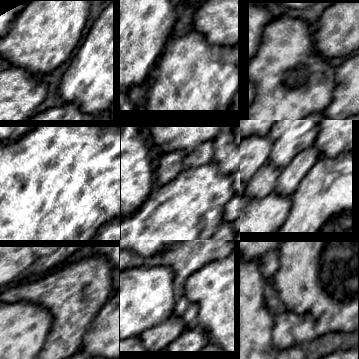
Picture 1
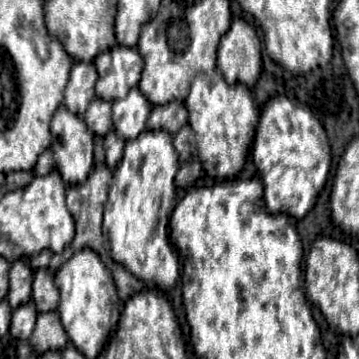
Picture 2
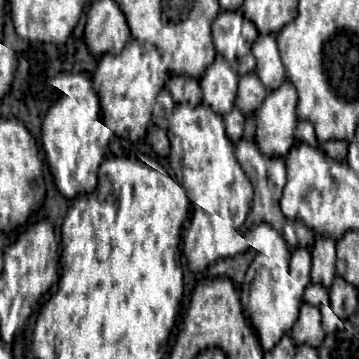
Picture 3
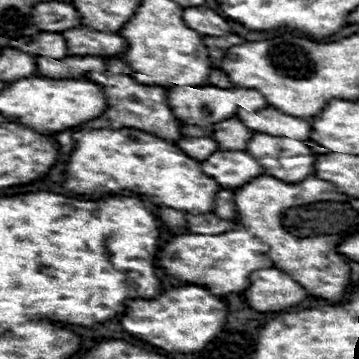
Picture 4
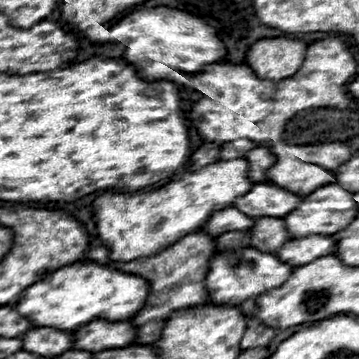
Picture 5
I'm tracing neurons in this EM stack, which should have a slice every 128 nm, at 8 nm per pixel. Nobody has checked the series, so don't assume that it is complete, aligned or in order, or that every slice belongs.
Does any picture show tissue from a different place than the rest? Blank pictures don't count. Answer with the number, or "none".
none

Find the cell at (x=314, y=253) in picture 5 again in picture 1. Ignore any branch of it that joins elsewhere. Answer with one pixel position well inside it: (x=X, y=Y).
(x=288, y=181)

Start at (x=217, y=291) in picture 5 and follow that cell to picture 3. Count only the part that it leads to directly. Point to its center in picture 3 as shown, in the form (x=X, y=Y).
(x=276, y=121)

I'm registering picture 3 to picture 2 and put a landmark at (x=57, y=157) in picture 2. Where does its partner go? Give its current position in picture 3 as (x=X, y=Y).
(x=291, y=129)

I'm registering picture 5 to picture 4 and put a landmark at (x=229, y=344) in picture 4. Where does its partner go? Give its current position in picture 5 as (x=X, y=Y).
(x=227, y=13)

